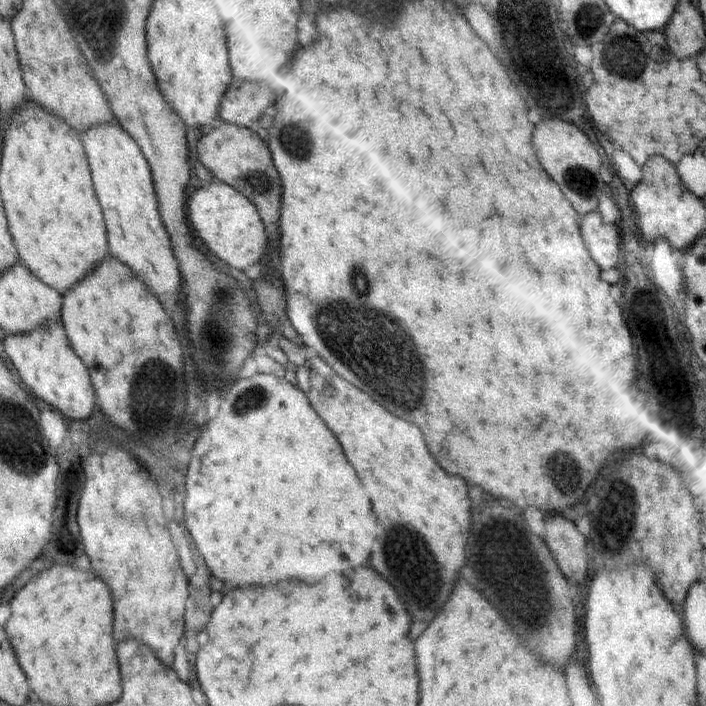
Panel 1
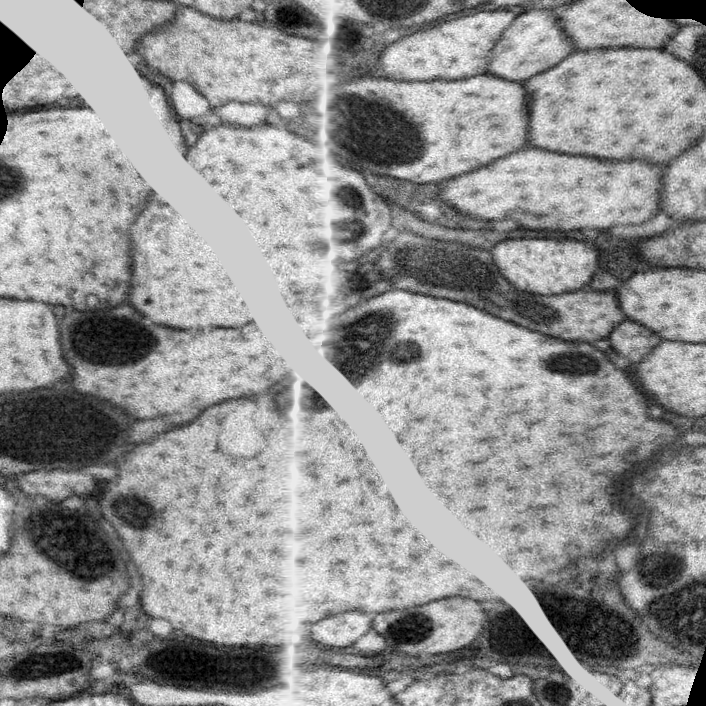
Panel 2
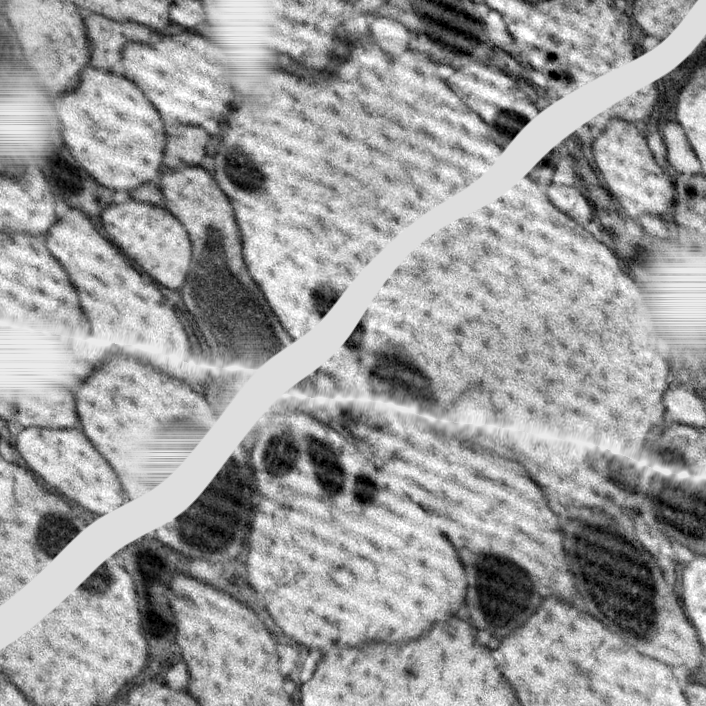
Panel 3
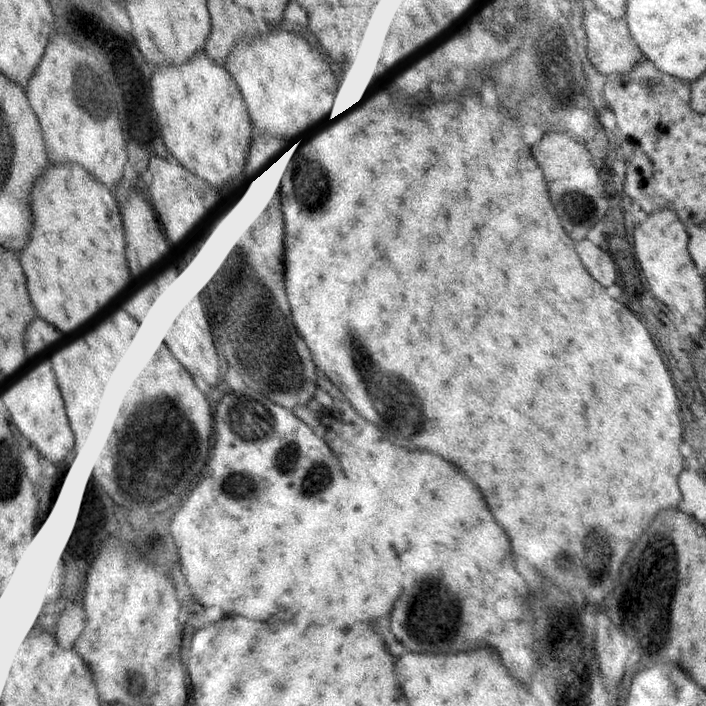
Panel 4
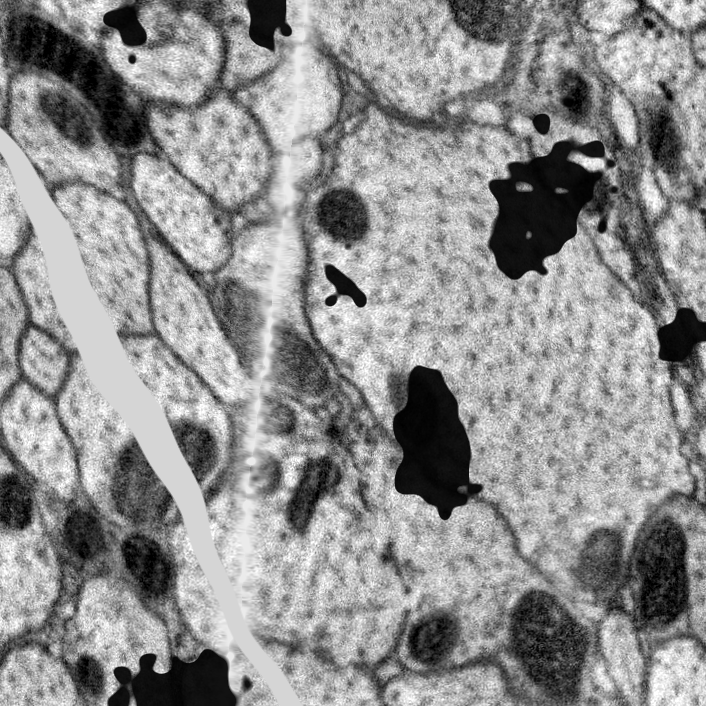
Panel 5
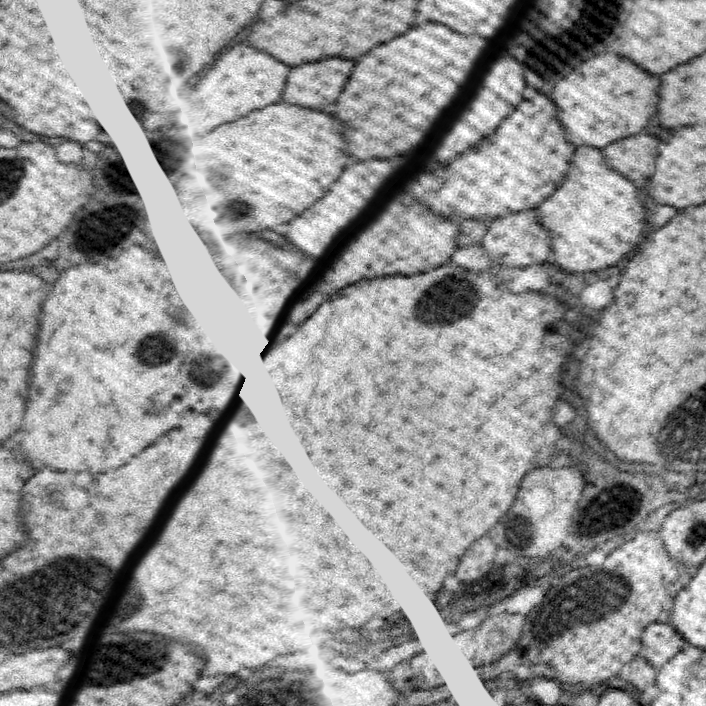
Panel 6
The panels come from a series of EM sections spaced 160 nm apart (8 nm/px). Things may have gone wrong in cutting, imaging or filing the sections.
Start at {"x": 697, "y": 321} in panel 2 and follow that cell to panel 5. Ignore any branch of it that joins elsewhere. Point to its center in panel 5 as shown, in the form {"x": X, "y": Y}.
{"x": 214, "y": 145}

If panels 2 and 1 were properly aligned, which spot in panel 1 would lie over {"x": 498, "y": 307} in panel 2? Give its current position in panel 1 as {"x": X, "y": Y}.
{"x": 280, "y": 239}

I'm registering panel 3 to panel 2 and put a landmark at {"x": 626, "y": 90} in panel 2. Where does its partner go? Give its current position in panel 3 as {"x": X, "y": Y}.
{"x": 5, "y": 297}

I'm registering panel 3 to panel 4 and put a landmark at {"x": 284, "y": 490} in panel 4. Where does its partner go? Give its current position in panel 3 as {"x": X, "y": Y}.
{"x": 340, "y": 522}

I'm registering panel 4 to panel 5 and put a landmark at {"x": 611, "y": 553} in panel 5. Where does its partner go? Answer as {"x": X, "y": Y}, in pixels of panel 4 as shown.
{"x": 601, "y": 585}

